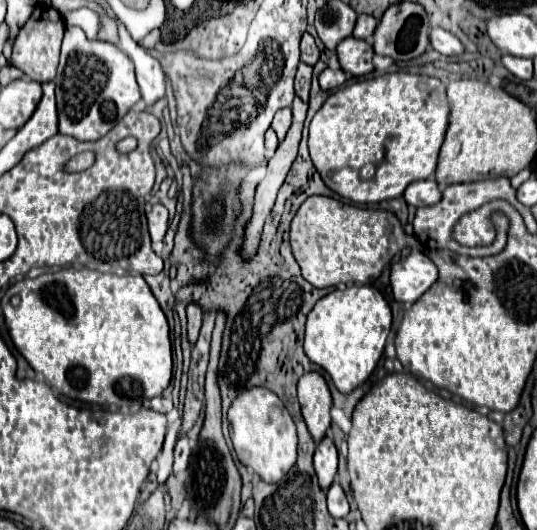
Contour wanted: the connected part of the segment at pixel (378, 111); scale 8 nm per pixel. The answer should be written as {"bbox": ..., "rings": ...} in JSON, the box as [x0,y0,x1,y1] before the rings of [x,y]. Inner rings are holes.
{"bbox":[309,73,447,203],"rings":[[[389,73],[335,91],[311,121],[309,151],[331,191],[353,203],[377,203],[403,195],[409,183],[435,173],[447,125],[445,83],[425,75]]]}

